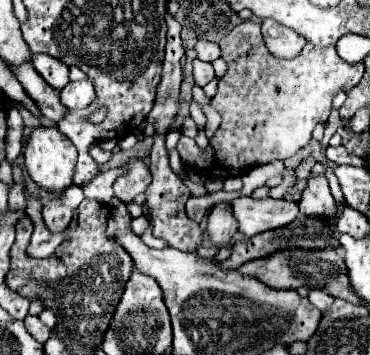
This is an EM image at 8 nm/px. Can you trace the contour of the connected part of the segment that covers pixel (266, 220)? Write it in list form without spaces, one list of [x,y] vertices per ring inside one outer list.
[[[250,196],[232,200],[232,214],[240,224],[240,232],[246,238],[252,238],[264,230],[280,228],[282,224],[288,224],[298,214],[298,204],[288,200],[254,200]]]

